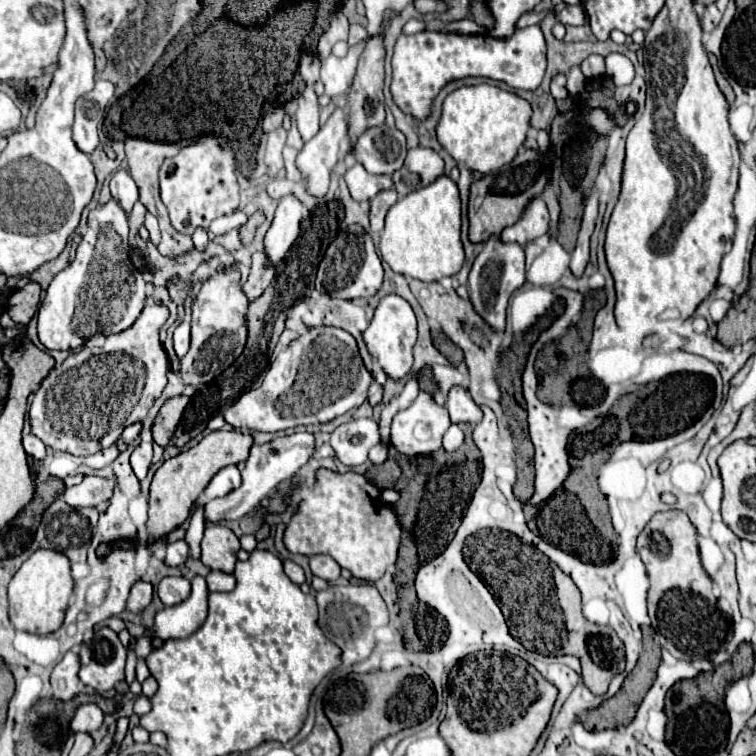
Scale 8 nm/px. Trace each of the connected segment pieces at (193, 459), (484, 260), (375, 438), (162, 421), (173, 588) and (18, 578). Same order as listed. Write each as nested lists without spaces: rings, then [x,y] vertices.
[[[219,429],[219,431],[211,431],[209,435],[205,435],[189,451],[167,459],[157,469],[151,481],[147,545],[159,541],[163,535],[175,531],[183,521],[187,521],[191,517],[191,511],[195,509],[199,495],[205,491],[207,483],[215,477],[215,473],[227,465],[237,465],[239,461],[245,461],[249,457],[249,449],[251,449],[251,435]]]
[[[491,237],[485,249],[477,255],[469,273],[469,299],[477,315],[491,327],[491,331],[505,331],[505,311],[511,293],[525,283],[525,253],[517,243],[501,243],[499,237]]]
[[[353,419],[331,433],[331,447],[335,449],[337,459],[347,467],[363,465],[369,449],[379,441],[379,427],[373,419]]]
[[[173,397],[161,407],[161,411],[153,423],[153,441],[157,445],[161,445],[161,447],[169,445],[187,403],[189,403],[187,397]]]
[[[165,577],[159,583],[157,593],[159,593],[163,605],[171,607],[171,605],[177,605],[183,599],[187,599],[187,595],[191,595],[191,583],[185,577]]]
[[[39,549],[35,551],[13,575],[9,583],[9,617],[15,629],[47,635],[61,627],[65,609],[73,593],[73,577],[69,559],[61,551]]]

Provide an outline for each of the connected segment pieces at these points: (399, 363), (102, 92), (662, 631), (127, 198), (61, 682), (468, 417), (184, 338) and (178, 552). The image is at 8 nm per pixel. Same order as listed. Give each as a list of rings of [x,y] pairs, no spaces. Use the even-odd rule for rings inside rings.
[[[387,295],[381,299],[379,307],[375,309],[375,317],[369,325],[369,329],[363,333],[363,341],[367,345],[367,351],[373,359],[377,359],[377,363],[381,365],[381,369],[385,371],[385,375],[393,381],[403,379],[411,367],[413,367],[413,345],[417,339],[417,321],[415,321],[415,313],[411,309],[411,305],[401,299],[399,295]]]
[[[95,81],[93,91],[83,97],[83,109],[75,109],[75,145],[91,155],[99,147],[99,127],[105,119],[105,107],[115,93],[111,81]]]
[[[683,511],[655,513],[641,531],[637,549],[651,581],[647,605],[655,641],[677,659],[713,659],[731,641],[733,629],[723,621],[711,579],[701,567],[697,527]]]
[[[125,169],[117,171],[113,175],[109,187],[111,187],[111,197],[119,203],[119,207],[123,207],[125,215],[129,215],[133,205],[135,205],[135,201],[137,201],[137,185],[131,179],[129,171],[125,171]]]
[[[75,651],[65,653],[65,657],[55,665],[51,673],[51,687],[53,699],[69,701],[81,691],[81,681],[77,677],[79,671],[79,657]]]
[[[453,387],[447,395],[447,409],[451,423],[479,423],[483,419],[481,407],[471,399],[469,391],[463,387]]]
[[[183,321],[177,325],[177,329],[173,333],[173,343],[175,343],[175,353],[179,357],[183,357],[189,349],[189,321]]]
[[[179,539],[179,541],[167,545],[167,557],[165,557],[167,565],[179,567],[187,561],[187,557],[189,557],[189,545],[185,539]]]

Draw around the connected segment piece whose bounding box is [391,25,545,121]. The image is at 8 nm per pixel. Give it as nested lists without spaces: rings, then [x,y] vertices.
[[[531,25],[525,29],[517,29],[509,39],[493,39],[491,35],[459,35],[459,33],[435,33],[435,31],[421,31],[415,35],[401,35],[395,43],[393,51],[393,79],[391,79],[391,95],[395,105],[409,117],[423,121],[431,115],[433,101],[437,93],[455,79],[465,77],[489,77],[497,81],[505,81],[513,89],[537,89],[543,73],[545,73],[545,39],[539,25]]]

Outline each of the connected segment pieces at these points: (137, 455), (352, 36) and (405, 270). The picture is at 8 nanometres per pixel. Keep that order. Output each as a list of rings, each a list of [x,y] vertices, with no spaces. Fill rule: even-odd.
[[[147,441],[137,445],[135,451],[131,453],[131,467],[133,467],[139,481],[145,479],[149,465],[151,465],[151,457],[153,457],[153,449],[151,449],[151,443],[147,443]]]
[[[351,25],[351,31],[349,31],[349,39],[347,39],[347,43],[349,43],[349,47],[353,47],[353,45],[365,41],[367,37],[369,37],[369,33],[367,33],[365,27],[361,27],[361,25]]]
[[[441,175],[439,179],[435,179],[435,183],[399,199],[387,213],[379,249],[389,267],[405,277],[413,277],[419,281],[439,281],[441,277],[453,277],[455,273],[459,273],[465,261],[465,251],[461,243],[461,199],[457,185],[447,175]]]

